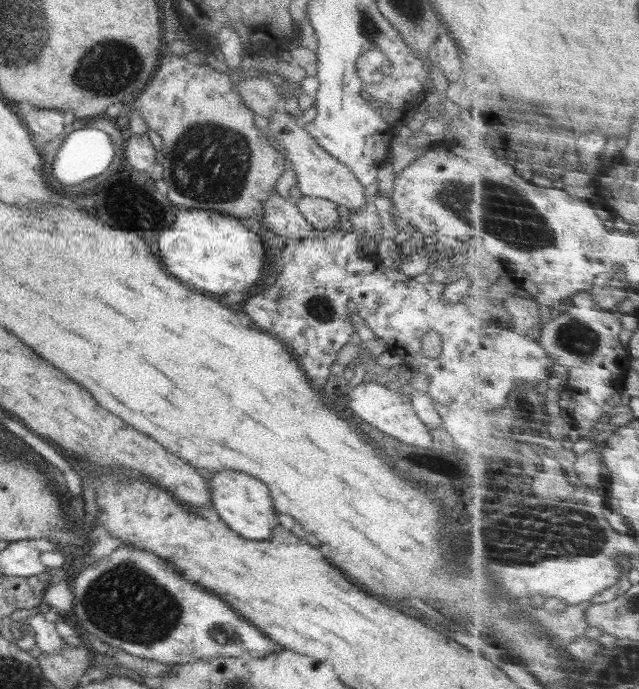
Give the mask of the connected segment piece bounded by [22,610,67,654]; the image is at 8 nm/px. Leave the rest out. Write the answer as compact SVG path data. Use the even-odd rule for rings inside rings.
M39 610L22 621L24 627L33 632L36 645L42 653L54 654L67 647L65 640L56 631L55 623L44 618L43 610Z

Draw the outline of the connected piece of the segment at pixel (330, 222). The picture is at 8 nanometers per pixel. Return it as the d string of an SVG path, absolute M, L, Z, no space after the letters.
M302 196L297 202L298 211L304 215L313 228L321 231L333 231L336 224L342 223L336 202L327 198Z

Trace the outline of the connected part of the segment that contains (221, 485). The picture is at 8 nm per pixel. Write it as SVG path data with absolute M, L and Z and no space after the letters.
M216 472L208 483L213 506L230 529L250 540L272 540L272 530L280 525L276 517L280 512L274 508L274 500L266 484L242 472Z

